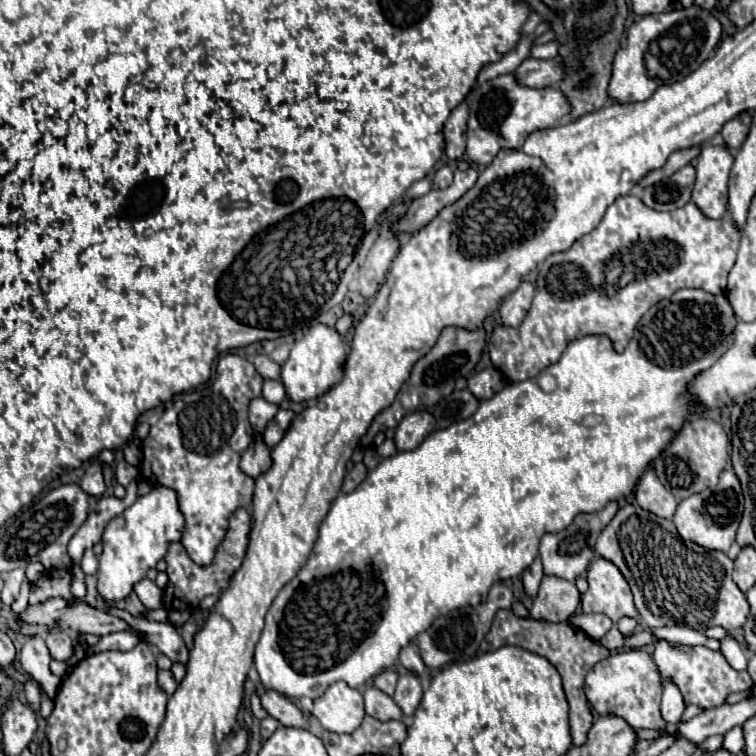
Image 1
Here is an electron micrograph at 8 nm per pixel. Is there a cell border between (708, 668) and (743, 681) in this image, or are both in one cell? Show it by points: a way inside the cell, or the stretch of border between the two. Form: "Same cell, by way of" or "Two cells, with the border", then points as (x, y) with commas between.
Same cell, by way of (716, 671), (725, 682)

